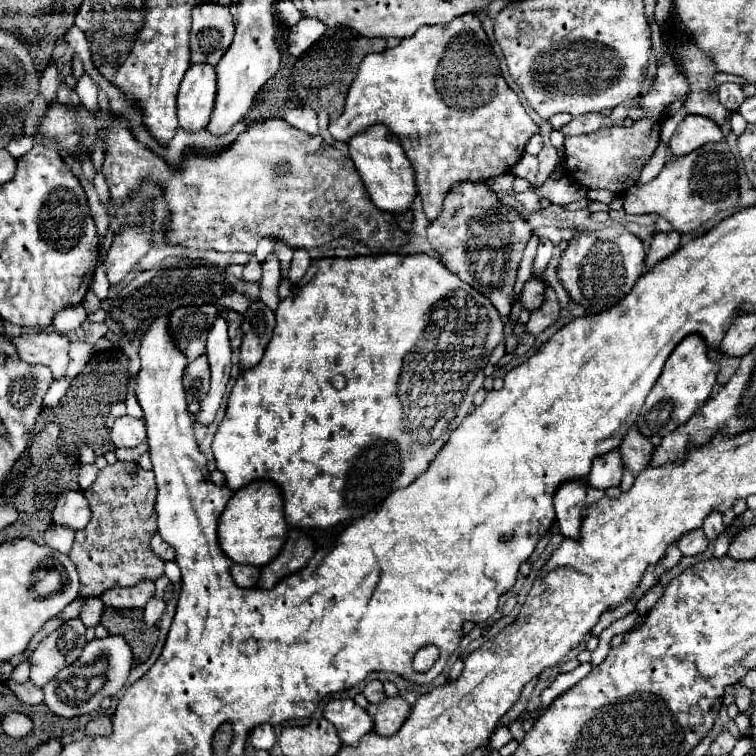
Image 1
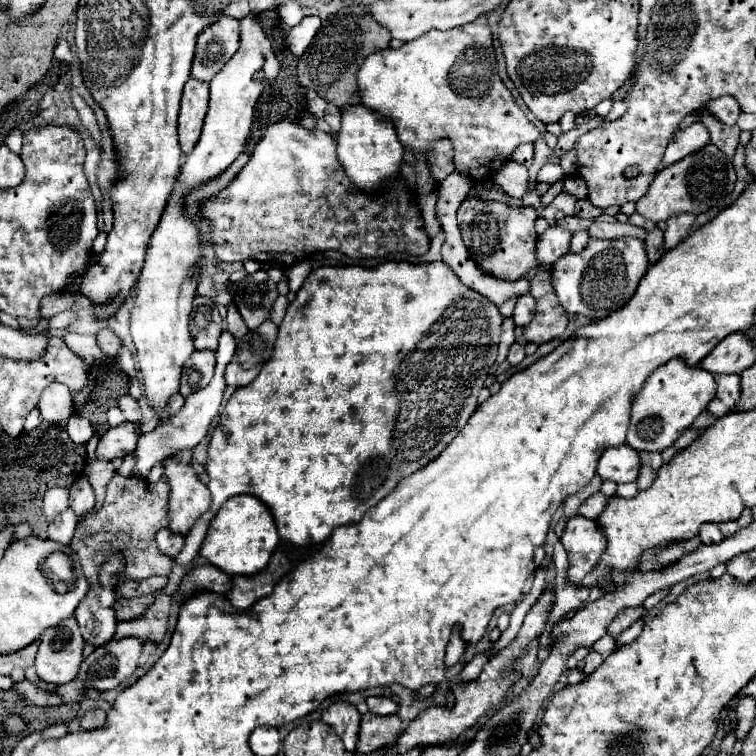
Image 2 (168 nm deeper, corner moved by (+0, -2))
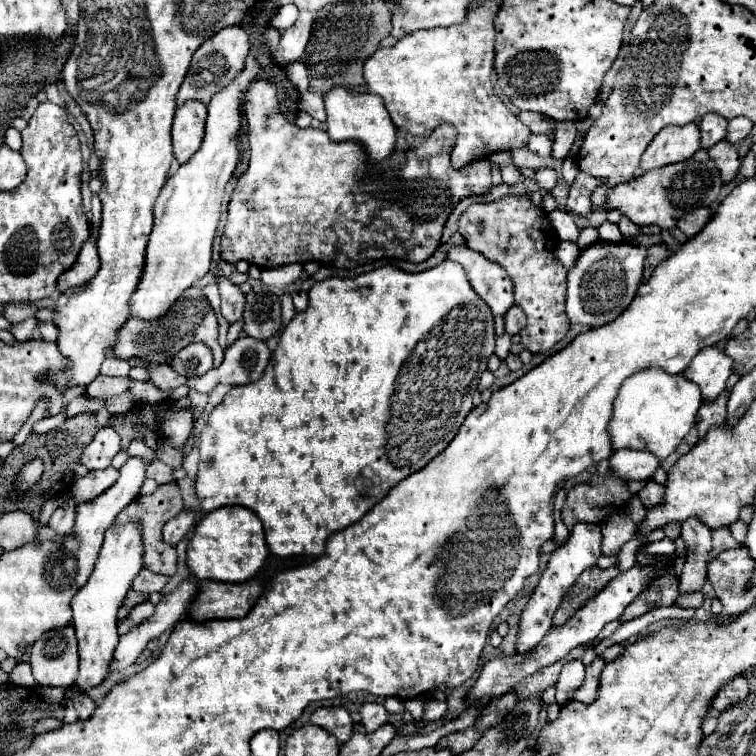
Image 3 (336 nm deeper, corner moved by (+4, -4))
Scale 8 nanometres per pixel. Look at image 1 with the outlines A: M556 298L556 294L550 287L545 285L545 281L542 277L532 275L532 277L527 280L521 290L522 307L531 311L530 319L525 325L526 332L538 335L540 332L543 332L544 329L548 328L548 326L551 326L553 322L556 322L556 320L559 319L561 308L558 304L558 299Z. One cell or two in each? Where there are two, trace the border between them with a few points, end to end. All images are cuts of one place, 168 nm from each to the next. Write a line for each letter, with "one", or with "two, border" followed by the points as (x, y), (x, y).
A: two, border (547, 287), (544, 291), (544, 299), (541, 306), (531, 311)

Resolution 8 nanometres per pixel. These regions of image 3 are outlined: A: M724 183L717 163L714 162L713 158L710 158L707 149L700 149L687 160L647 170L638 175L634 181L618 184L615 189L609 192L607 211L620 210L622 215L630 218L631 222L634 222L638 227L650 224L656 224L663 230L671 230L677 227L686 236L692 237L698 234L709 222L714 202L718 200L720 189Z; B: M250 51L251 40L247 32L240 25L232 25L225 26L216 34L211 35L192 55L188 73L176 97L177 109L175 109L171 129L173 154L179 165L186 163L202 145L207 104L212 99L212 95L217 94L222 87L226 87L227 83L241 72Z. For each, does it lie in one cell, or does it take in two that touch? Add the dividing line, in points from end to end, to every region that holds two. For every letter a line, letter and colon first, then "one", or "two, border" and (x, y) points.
A: two, border (711, 210), (708, 207), (702, 207), (686, 212), (677, 220), (676, 226)
B: two, border (206, 105), (200, 100), (186, 100), (177, 107)

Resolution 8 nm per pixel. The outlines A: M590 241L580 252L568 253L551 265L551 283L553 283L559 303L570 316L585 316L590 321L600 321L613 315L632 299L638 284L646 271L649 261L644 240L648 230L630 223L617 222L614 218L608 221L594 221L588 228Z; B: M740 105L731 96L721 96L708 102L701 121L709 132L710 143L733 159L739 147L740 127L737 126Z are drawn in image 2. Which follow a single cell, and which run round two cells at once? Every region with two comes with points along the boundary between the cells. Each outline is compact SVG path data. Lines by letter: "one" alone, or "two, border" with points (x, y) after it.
A: two, border (591, 238), (611, 239), (633, 236), (643, 241)
B: two, border (704, 112), (711, 114), (722, 123), (731, 126), (736, 125)

